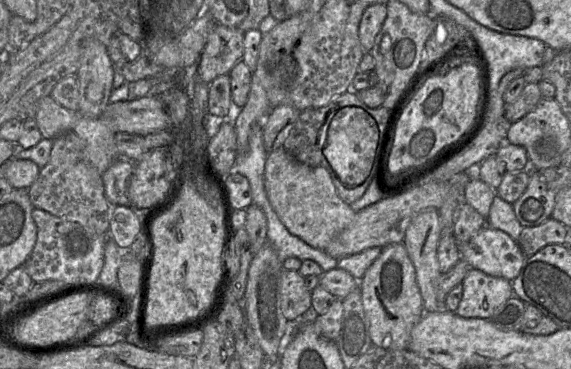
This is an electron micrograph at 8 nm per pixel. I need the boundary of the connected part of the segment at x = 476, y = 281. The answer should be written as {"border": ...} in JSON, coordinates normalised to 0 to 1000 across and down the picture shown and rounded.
{"border":[[[825,726],[809,762],[809,810],[797,848],[809,862],[858,864],[897,805],[897,762]]]}

